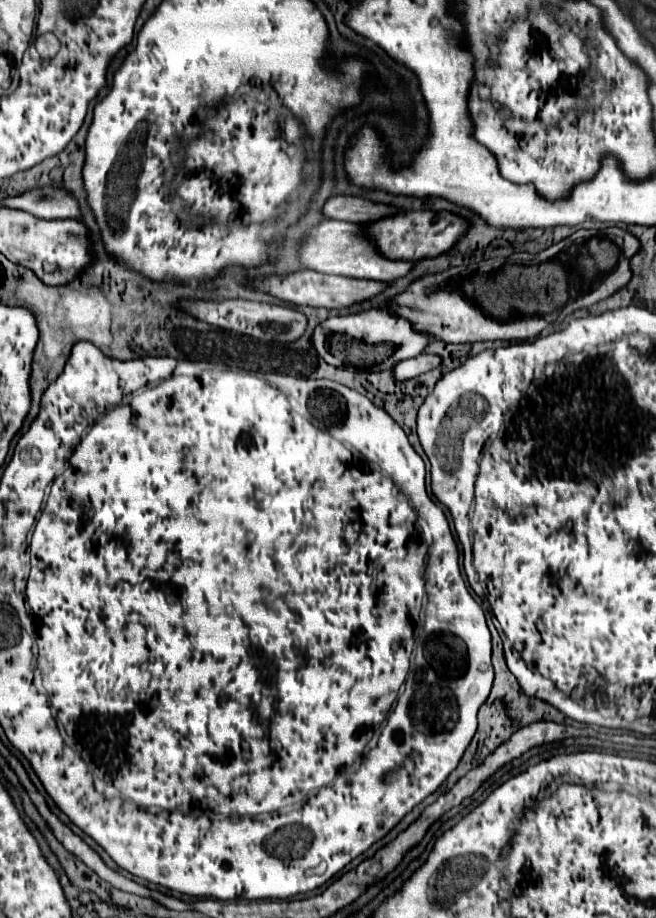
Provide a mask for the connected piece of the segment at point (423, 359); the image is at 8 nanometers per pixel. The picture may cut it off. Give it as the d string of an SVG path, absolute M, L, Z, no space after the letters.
M425 353L417 355L413 359L407 359L407 361L399 361L393 367L393 379L397 383L405 383L405 381L409 381L413 377L419 377L419 375L435 369L439 361L441 359L437 359L435 355L425 355Z

